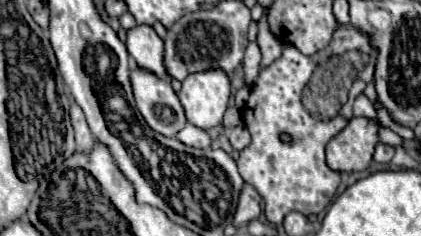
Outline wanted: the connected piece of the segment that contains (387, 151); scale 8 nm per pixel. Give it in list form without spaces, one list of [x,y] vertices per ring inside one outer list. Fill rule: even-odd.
[[[378,143],[378,145],[376,145],[374,159],[376,159],[378,163],[390,163],[392,155],[394,155],[394,147],[392,147],[392,145],[384,145],[384,143]]]

